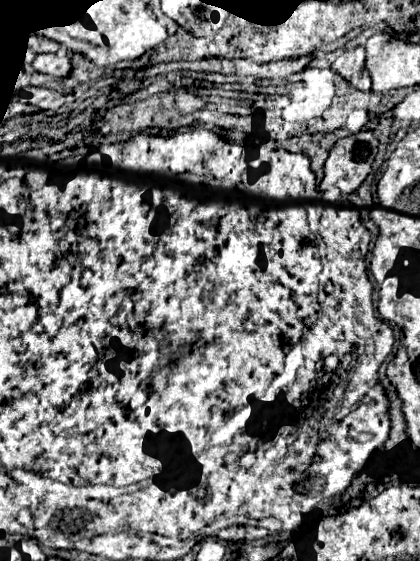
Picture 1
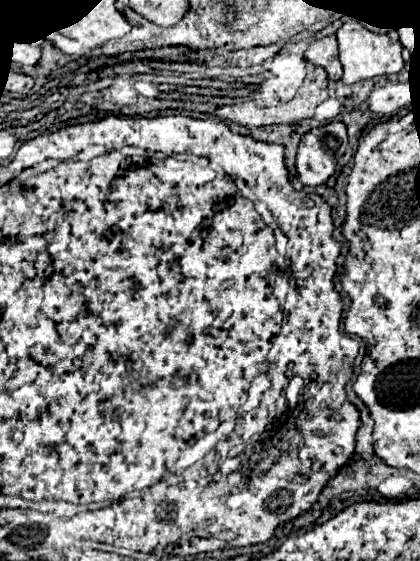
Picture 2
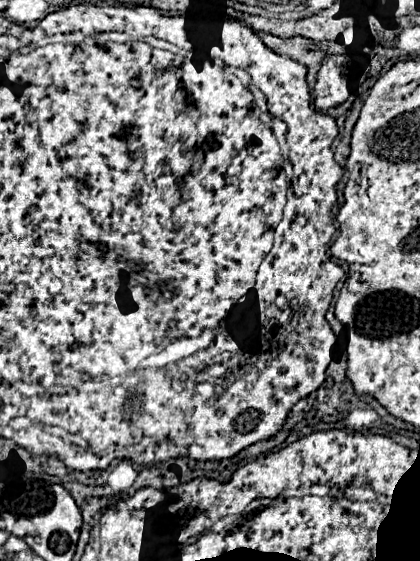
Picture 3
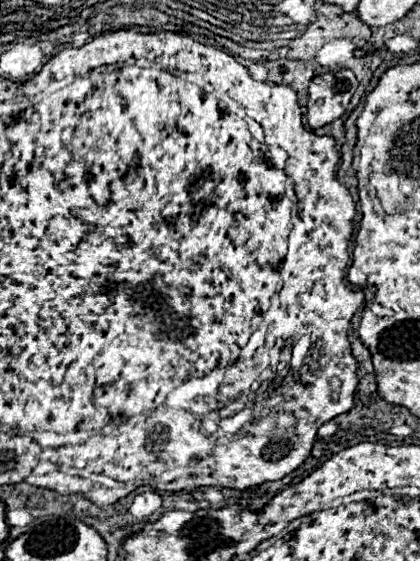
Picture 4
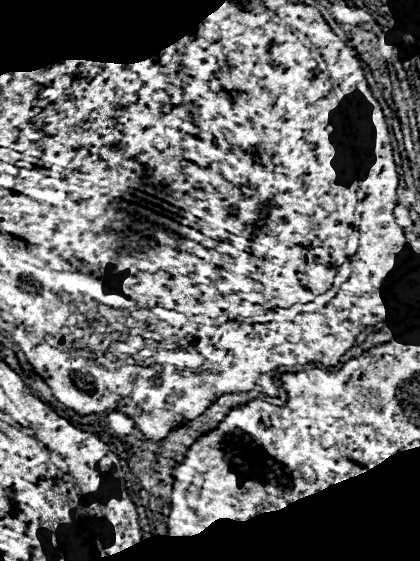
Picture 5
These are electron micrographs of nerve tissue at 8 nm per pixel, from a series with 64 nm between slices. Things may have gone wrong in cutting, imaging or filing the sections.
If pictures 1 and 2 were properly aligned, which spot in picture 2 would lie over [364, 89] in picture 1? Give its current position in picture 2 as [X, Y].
[332, 83]

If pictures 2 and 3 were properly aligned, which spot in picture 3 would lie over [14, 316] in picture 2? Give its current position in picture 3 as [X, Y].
[14, 194]

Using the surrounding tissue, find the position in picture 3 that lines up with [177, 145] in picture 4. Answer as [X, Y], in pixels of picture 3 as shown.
[181, 112]

